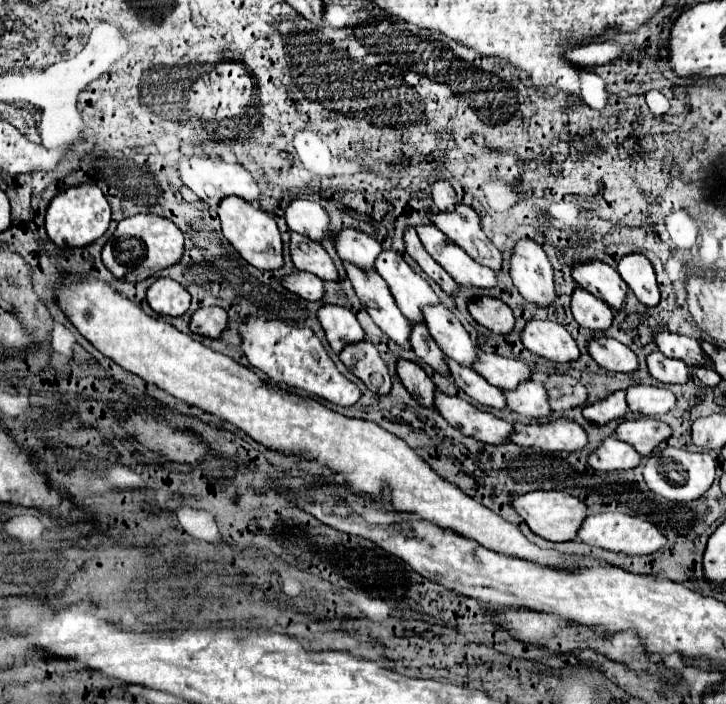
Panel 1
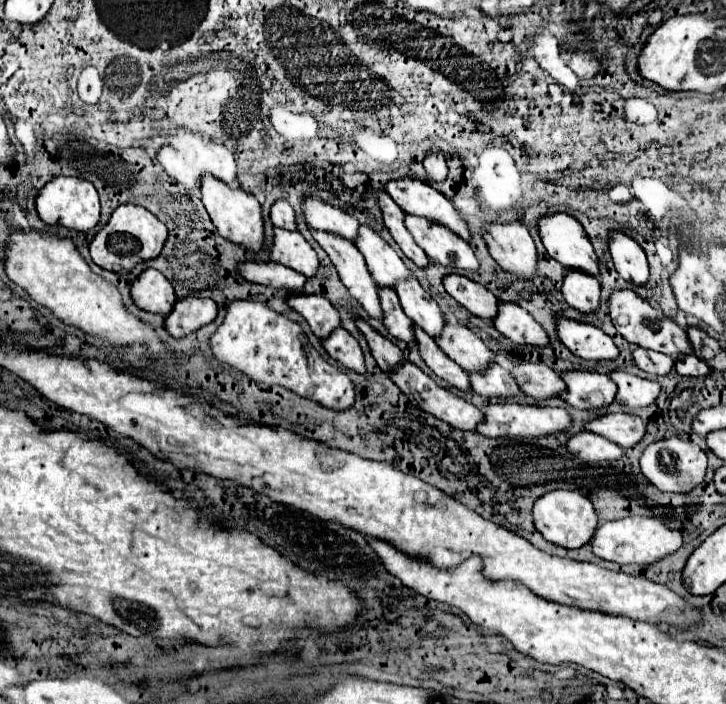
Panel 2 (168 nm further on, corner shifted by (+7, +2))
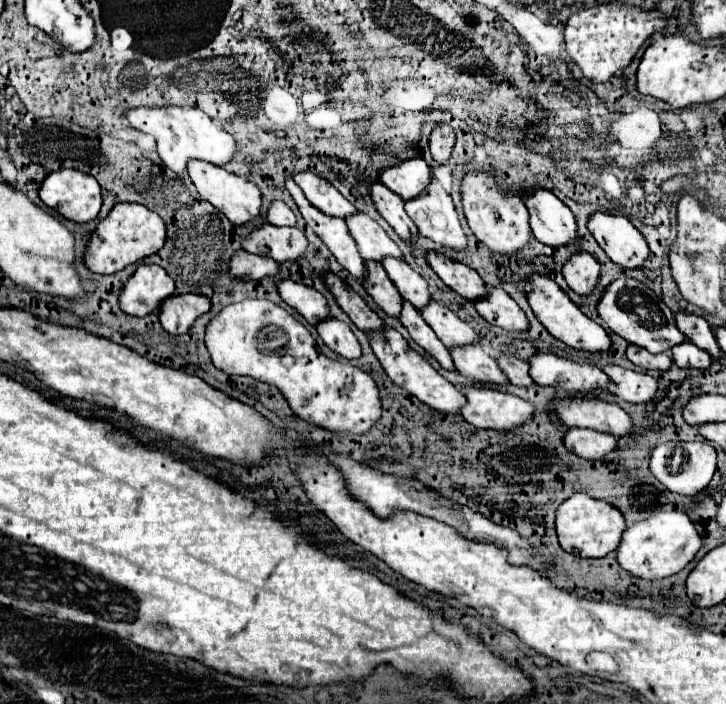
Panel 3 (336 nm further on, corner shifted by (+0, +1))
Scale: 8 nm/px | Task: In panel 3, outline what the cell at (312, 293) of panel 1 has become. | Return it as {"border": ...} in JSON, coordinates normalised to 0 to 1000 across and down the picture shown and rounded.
{"border":[[[331,355],[331,361],[317,366],[317,386],[331,398],[361,398],[366,392],[380,392],[386,386],[386,375],[369,364],[353,364]]]}

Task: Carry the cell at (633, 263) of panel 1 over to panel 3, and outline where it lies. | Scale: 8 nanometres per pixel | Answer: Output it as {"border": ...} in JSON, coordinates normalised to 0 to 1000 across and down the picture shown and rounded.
{"border":[[[821,301],[810,324],[837,366],[857,381],[884,381],[895,364],[893,344],[862,307]]]}

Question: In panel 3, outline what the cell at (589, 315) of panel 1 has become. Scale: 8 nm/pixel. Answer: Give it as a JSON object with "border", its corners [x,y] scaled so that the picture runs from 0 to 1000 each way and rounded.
{"border":[[[796,358],[780,369],[774,389],[793,418],[810,420],[826,401],[826,375],[810,358]]]}

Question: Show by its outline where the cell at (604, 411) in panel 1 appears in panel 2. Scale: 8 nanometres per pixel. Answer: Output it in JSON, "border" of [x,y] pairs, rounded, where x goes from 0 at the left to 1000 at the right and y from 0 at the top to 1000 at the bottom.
{"border":[[[773,527],[781,553],[770,558],[775,570],[795,581],[833,581],[844,572],[850,547],[822,527]]]}

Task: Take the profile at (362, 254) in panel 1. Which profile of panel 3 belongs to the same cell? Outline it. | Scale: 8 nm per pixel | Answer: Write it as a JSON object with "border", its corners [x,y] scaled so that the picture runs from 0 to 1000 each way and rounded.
{"border":[[[430,244],[405,247],[405,259],[413,264],[424,287],[446,304],[455,304],[463,310],[479,310],[488,301],[493,301],[455,259],[433,250]]]}

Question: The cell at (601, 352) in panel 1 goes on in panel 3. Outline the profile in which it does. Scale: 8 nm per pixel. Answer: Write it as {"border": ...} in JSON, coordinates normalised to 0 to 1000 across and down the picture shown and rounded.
{"border":[[[736,389],[730,395],[730,401],[725,403],[725,418],[727,418],[727,429],[736,440],[736,446],[741,449],[741,455],[749,460],[749,466],[763,480],[774,483],[780,491],[793,494],[793,497],[807,497],[807,500],[835,500],[835,497],[840,497],[843,483],[840,483],[837,472],[826,460],[821,460],[818,455],[804,449],[799,443],[799,438],[771,412],[771,406],[763,398]]]}

